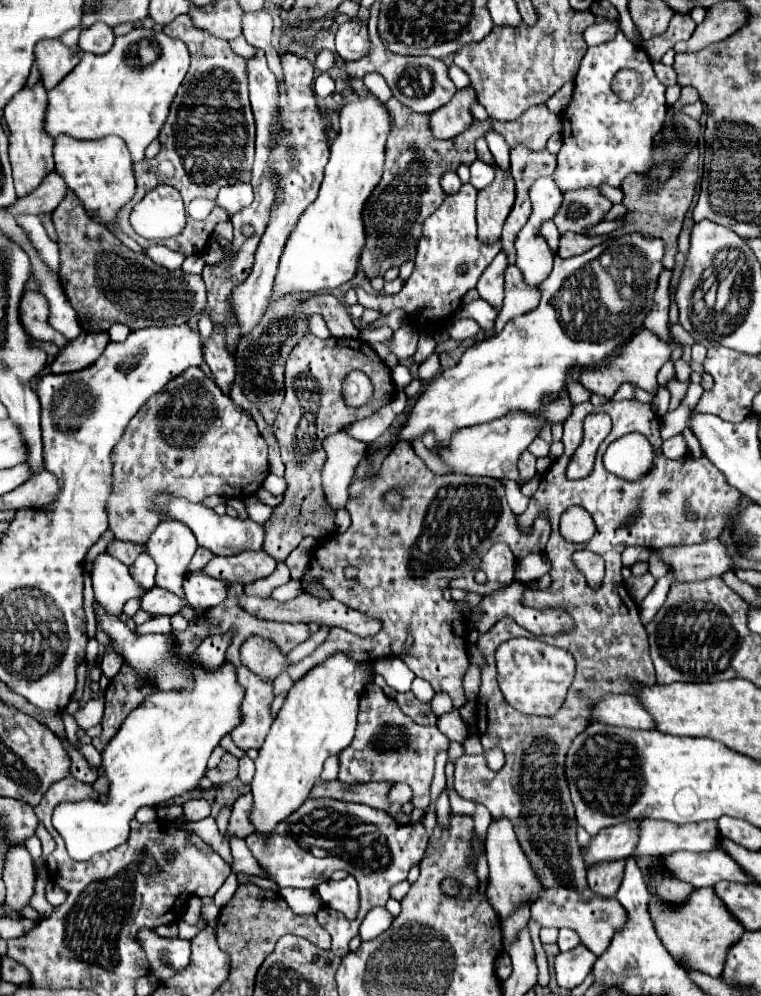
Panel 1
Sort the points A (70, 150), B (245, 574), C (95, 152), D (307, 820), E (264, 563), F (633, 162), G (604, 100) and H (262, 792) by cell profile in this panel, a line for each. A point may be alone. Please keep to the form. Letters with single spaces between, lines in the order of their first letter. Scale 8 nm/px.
A C
B E
D
F G
H

